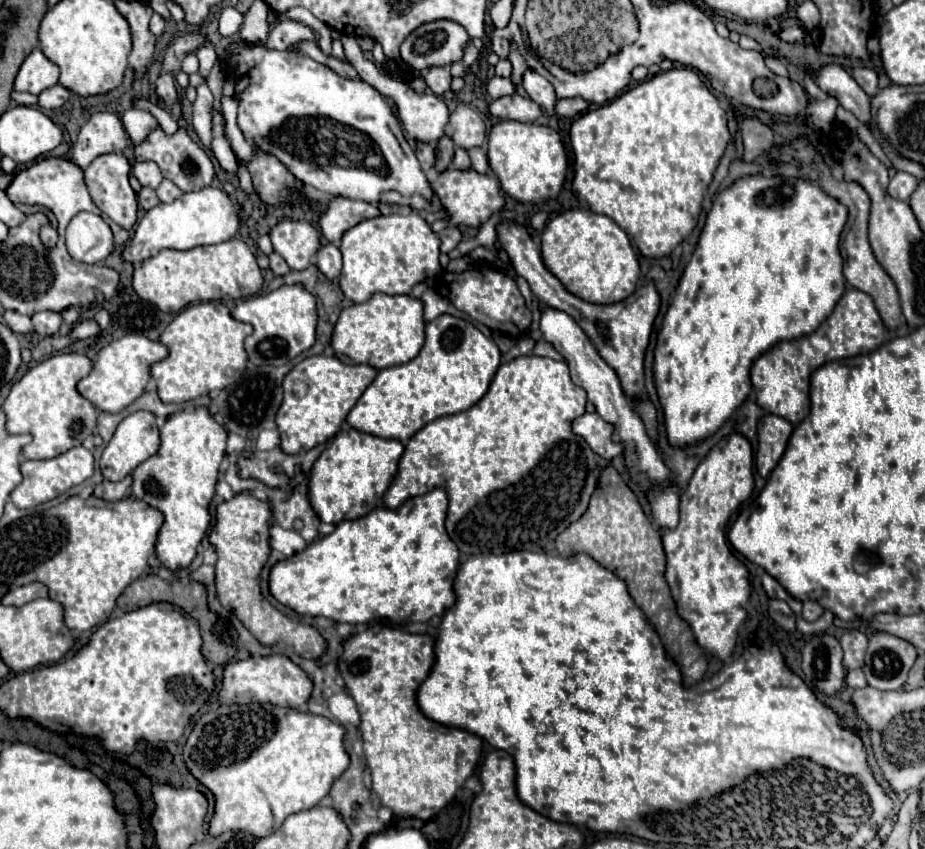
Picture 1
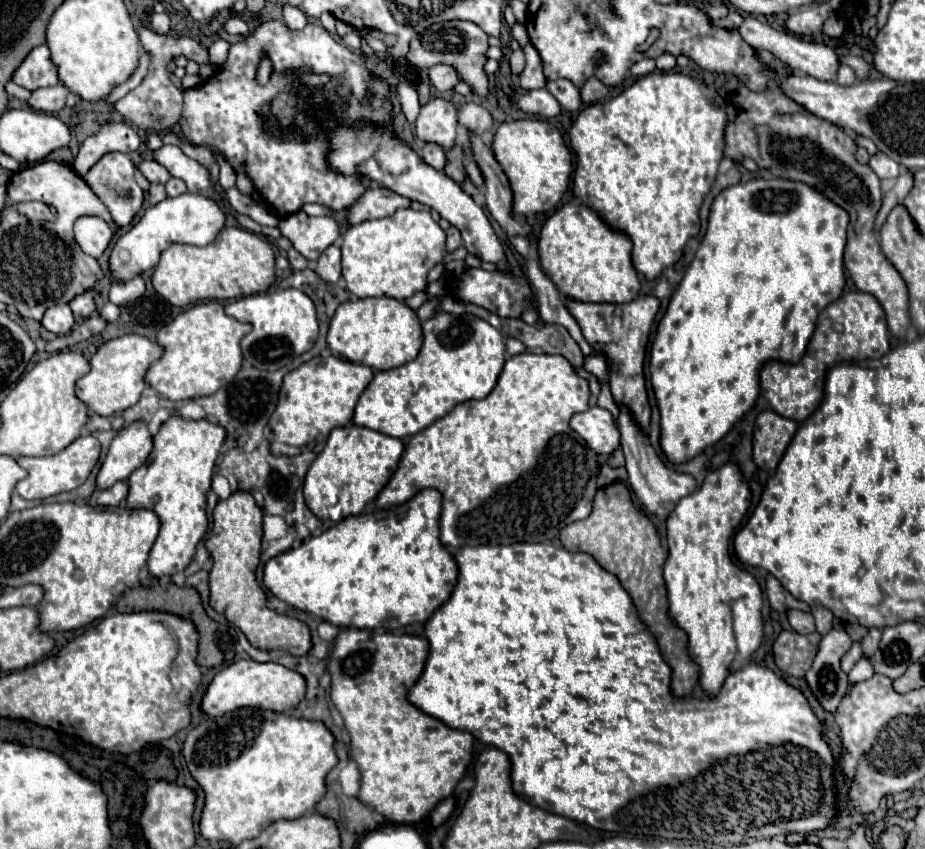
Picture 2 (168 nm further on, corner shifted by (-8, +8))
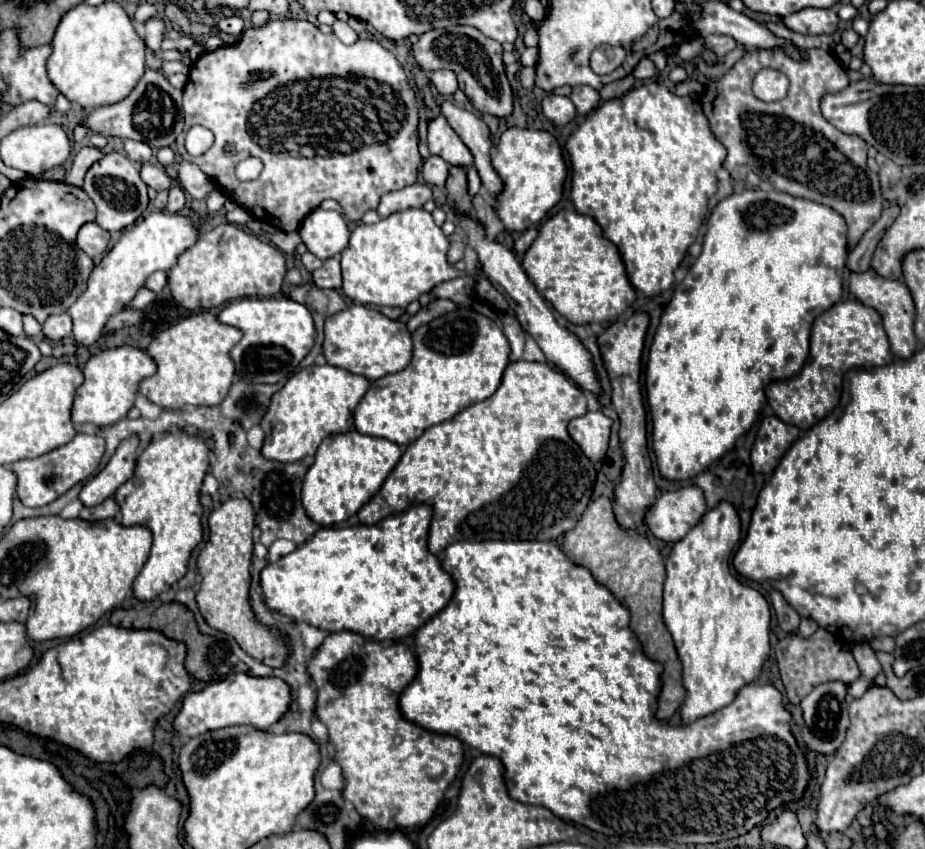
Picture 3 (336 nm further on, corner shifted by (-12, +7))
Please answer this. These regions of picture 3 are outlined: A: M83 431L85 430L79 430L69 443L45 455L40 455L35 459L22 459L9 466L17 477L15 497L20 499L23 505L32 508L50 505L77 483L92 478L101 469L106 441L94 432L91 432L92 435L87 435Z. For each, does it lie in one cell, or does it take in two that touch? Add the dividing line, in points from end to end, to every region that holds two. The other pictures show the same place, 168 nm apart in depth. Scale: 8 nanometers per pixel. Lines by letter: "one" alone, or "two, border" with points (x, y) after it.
A: one

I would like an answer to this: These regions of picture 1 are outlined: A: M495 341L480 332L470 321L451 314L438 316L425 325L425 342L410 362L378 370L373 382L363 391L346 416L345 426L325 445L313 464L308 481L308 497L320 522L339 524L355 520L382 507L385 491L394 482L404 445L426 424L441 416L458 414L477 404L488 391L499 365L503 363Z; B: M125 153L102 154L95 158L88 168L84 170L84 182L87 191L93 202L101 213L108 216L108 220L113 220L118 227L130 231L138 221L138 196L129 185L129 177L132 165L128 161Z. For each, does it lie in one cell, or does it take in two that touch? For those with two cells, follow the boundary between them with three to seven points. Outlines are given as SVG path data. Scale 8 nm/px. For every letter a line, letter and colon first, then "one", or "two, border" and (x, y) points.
A: two, border (347, 427), (350, 426), (379, 437), (398, 439), (404, 444)
B: one

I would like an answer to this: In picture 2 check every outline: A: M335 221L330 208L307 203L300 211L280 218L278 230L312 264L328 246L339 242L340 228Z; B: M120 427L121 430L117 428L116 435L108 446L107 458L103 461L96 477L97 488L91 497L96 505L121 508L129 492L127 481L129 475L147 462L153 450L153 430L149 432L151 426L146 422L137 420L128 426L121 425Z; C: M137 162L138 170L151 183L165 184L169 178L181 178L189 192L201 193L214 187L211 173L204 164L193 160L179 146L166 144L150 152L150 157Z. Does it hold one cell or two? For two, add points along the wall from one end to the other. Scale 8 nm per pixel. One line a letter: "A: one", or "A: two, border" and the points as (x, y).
A: two, border (300, 211), (303, 210), (309, 215), (331, 215)
B: two, border (126, 480), (120, 479), (108, 487), (97, 488)
C: two, border (149, 157), (158, 161), (172, 176)

